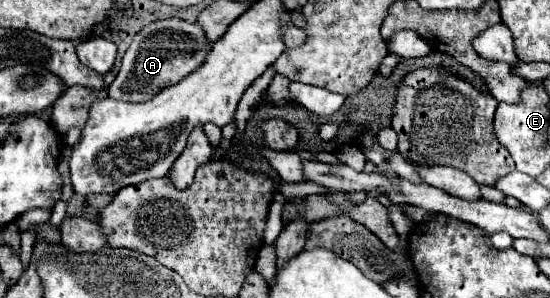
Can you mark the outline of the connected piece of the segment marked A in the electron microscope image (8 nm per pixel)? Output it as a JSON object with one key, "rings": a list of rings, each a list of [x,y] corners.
{"rings":[[[163,19],[147,25],[135,37],[127,53],[123,55],[121,69],[107,93],[111,99],[127,103],[143,103],[157,95],[161,89],[183,81],[189,73],[205,63],[207,53],[213,45],[207,41],[205,31],[199,23],[187,23],[183,19]]]}

